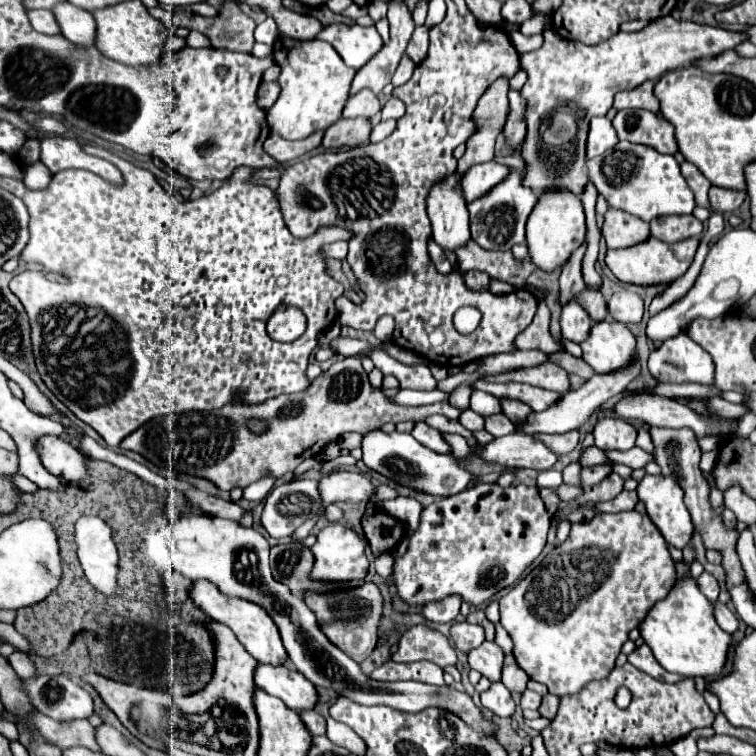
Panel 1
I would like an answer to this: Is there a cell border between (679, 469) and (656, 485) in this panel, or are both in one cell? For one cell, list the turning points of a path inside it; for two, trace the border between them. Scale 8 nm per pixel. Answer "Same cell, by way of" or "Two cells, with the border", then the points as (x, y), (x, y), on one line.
Two cells, with the border (662, 473), (673, 478), (683, 489), (684, 501), (690, 510), (694, 528)

